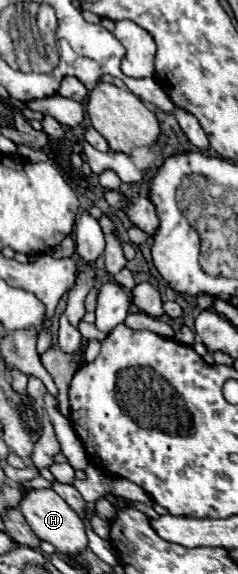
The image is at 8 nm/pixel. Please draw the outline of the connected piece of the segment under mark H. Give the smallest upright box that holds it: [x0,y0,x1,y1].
[20,489,86,553]

